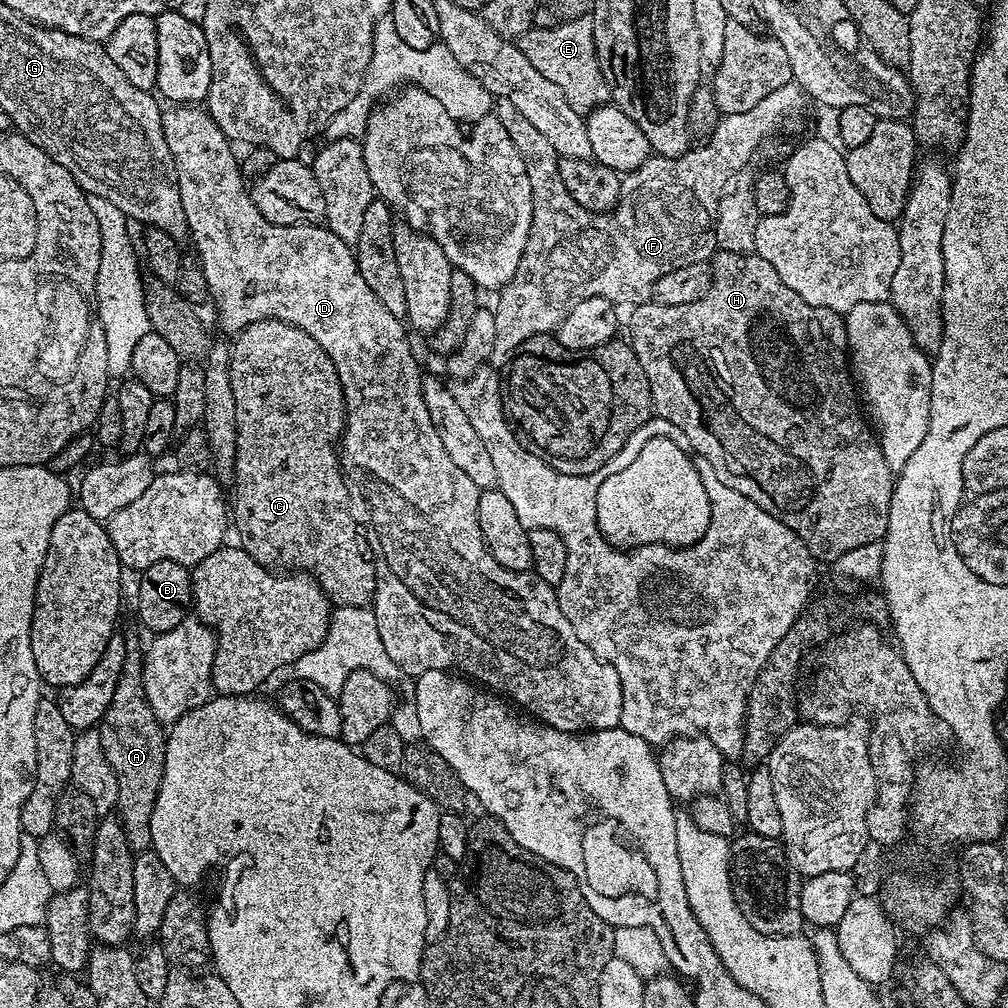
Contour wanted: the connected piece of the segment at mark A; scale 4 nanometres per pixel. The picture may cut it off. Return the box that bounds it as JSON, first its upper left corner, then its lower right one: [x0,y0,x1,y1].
[98,631,166,854]

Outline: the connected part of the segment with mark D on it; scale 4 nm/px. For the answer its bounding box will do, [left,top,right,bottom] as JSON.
[162,104,622,734]

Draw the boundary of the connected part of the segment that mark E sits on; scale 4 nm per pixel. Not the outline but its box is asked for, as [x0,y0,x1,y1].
[518,15,612,114]

